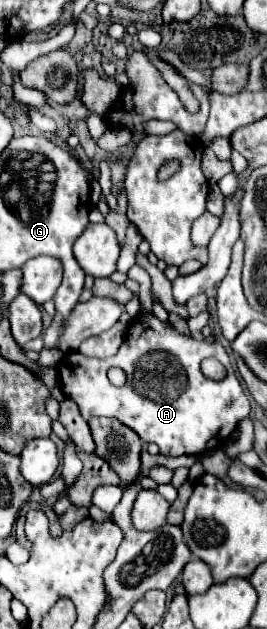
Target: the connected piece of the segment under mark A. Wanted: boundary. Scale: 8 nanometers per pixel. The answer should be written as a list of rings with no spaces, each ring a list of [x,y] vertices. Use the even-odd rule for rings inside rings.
[[[144,311],[130,321],[126,339],[114,357],[84,359],[80,353],[72,353],[72,355],[66,355],[66,359],[58,367],[58,371],[60,371],[60,385],[62,385],[64,395],[70,397],[72,401],[76,401],[76,405],[80,407],[80,413],[84,415],[86,421],[90,417],[118,419],[120,423],[124,423],[126,427],[136,431],[138,437],[146,445],[156,443],[160,447],[160,453],[172,455],[172,457],[202,455],[202,453],[216,449],[218,445],[224,445],[228,441],[228,437],[232,435],[234,427],[238,427],[238,423],[242,419],[246,419],[250,413],[250,401],[240,387],[240,381],[230,365],[228,353],[224,351],[224,347],[218,341],[208,343],[208,341],[196,341],[192,337],[186,337],[186,335],[178,333],[168,321],[160,321],[152,313],[144,313]],[[206,357],[214,357],[224,365],[224,369],[226,369],[224,379],[212,381],[200,371],[200,363]],[[110,367],[120,367],[126,373],[126,383],[122,387],[114,387],[106,379],[106,371]]]

